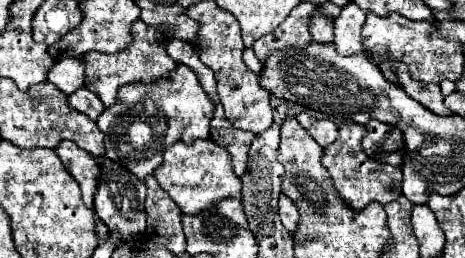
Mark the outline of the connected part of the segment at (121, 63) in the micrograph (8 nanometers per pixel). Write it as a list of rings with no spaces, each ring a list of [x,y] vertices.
[[[136,19],[132,25],[132,45],[128,45],[128,49],[122,49],[120,53],[108,55],[108,53],[84,53],[82,55],[84,61],[84,85],[102,99],[102,103],[106,107],[110,107],[116,101],[116,93],[120,89],[120,85],[126,83],[154,83],[160,77],[168,75],[172,69],[176,69],[176,61],[172,61],[166,53],[166,39],[152,27],[144,25],[144,21]]]

